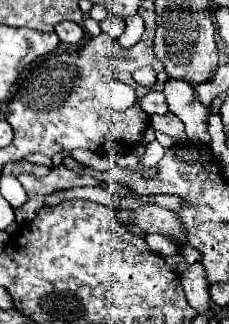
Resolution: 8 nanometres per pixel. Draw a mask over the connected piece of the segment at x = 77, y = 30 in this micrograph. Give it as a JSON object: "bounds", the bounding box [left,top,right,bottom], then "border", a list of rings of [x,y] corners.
{"bounds":[54,22,84,44],"border":[[[58,22],[54,26],[54,30],[56,30],[58,38],[66,44],[82,44],[82,40],[84,40],[84,30],[74,22]]]}

